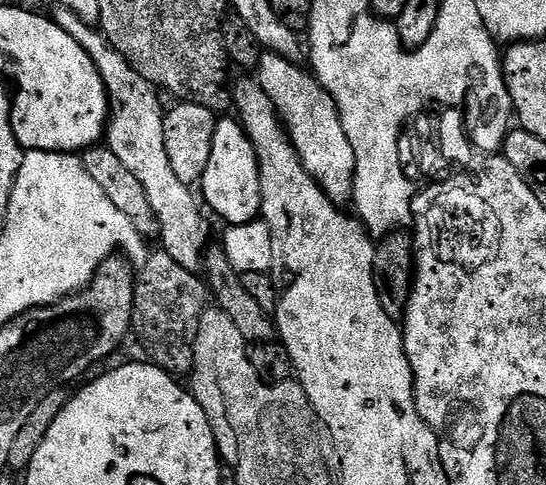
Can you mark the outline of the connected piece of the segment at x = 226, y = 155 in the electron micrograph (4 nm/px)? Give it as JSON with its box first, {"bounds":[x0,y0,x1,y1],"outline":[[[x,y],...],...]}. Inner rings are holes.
{"bounds":[201,115,261,226],"outline":[[[223,115],[216,120],[213,131],[213,149],[209,151],[209,165],[203,172],[201,188],[202,200],[228,226],[244,225],[260,216],[261,179],[257,167],[257,155],[253,151],[253,143],[249,143],[249,135],[243,130],[234,116]]]}

